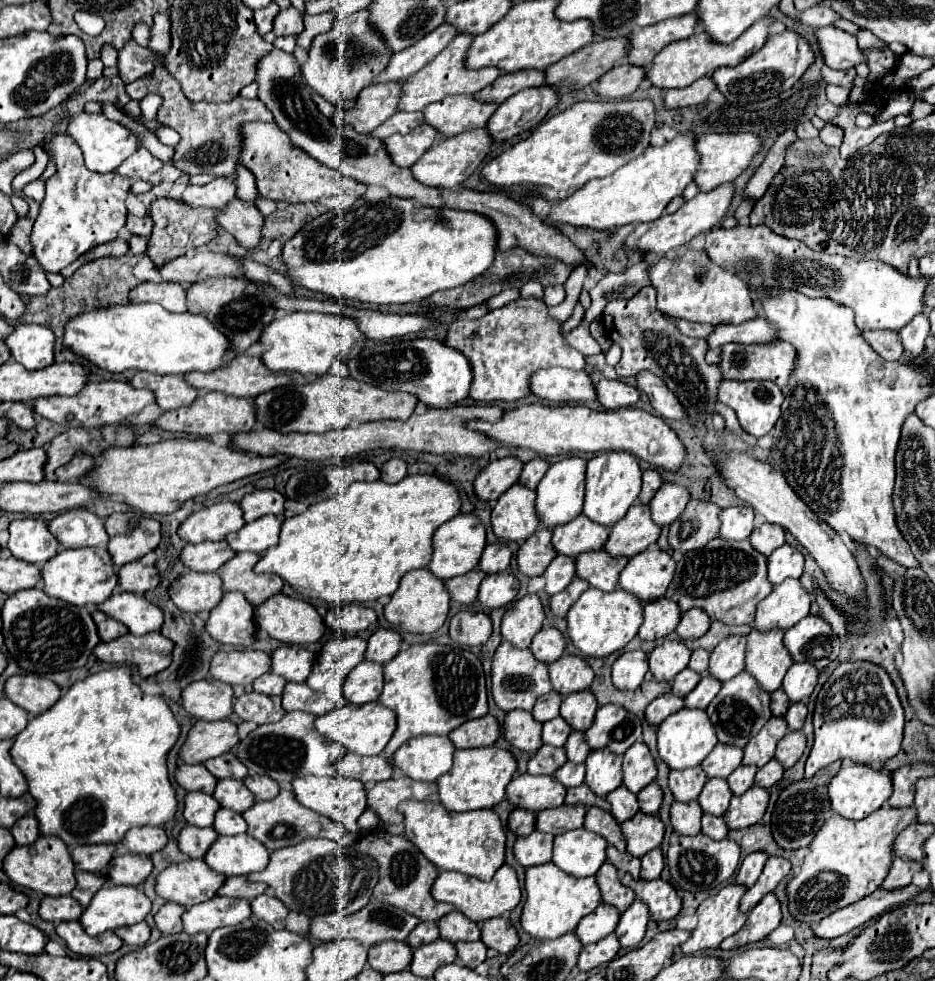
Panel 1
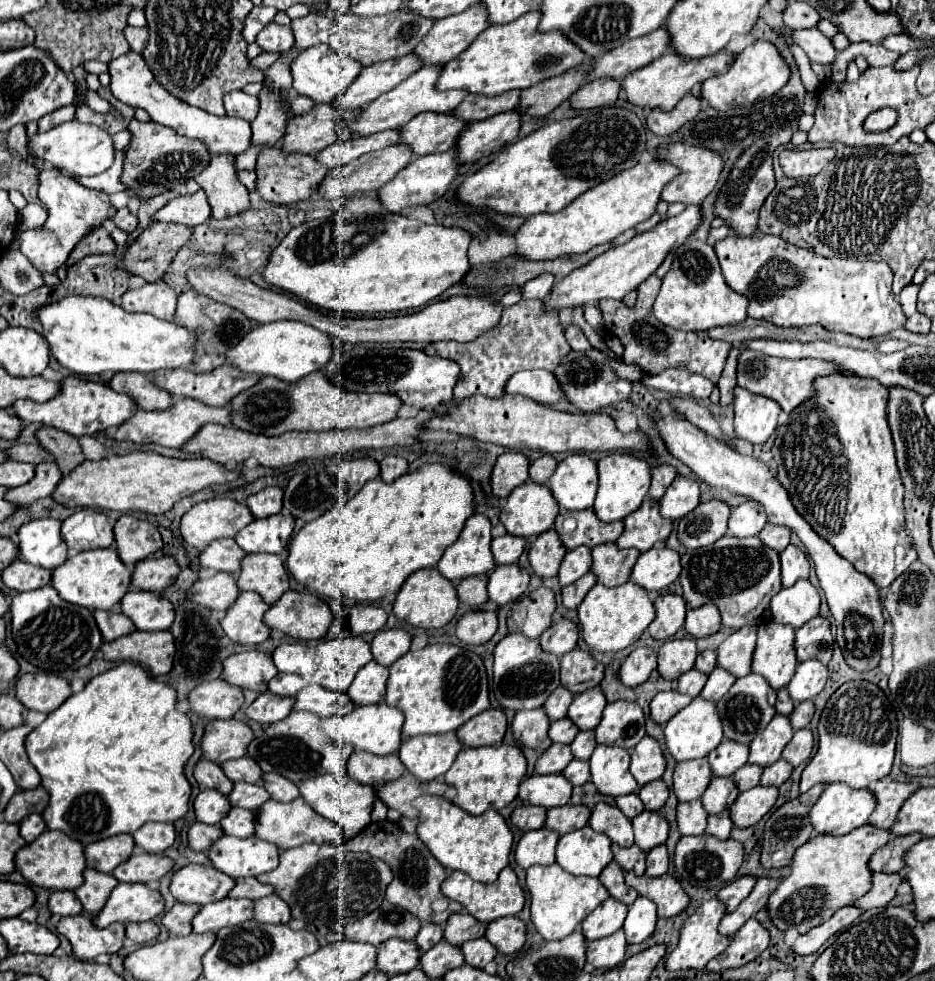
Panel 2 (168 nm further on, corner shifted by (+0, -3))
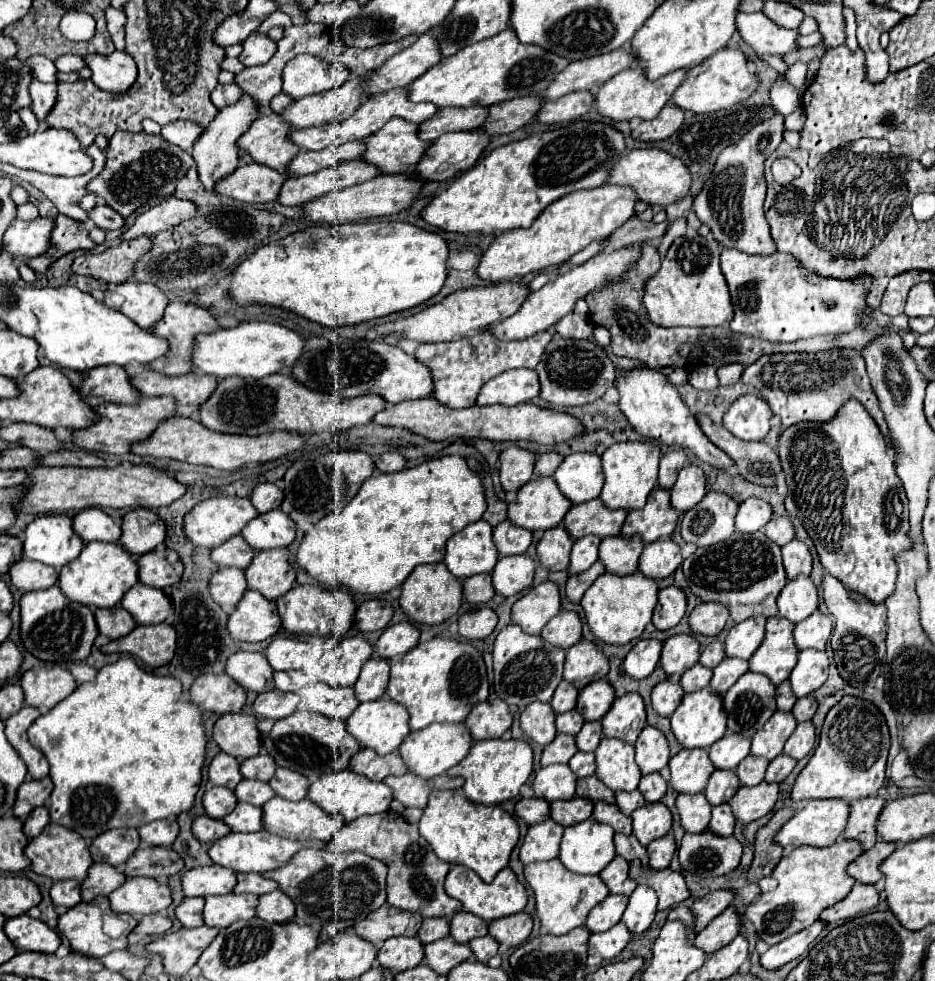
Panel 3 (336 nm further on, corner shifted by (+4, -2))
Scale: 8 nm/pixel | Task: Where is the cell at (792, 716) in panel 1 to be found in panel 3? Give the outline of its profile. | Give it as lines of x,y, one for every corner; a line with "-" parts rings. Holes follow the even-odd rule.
805,696
805,698
799,698
797,704
793,706
793,716
797,722
805,722
805,720
811,720
813,714
817,710
817,700
813,696

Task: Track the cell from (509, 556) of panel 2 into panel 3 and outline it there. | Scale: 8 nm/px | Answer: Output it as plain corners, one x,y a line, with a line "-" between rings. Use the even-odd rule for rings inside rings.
503,520
497,528
493,528
493,540
501,556
523,554
531,546
533,532
521,526
515,526
511,520

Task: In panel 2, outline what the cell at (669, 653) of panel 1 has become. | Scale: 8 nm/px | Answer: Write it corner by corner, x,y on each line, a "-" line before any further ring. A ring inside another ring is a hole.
671,639
657,653
657,671
663,679
677,679
693,669
697,657
695,639

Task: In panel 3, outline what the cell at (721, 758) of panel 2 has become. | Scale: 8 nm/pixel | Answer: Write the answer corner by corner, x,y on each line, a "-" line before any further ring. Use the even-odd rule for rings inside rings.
727,734
709,748
709,758
715,768
733,770
749,754
749,750
751,740
741,738
741,734

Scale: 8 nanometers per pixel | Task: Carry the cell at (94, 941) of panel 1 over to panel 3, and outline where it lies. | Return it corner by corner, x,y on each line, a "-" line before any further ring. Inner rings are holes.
95,898
93,902
81,902
59,916
59,932
69,938
71,948
85,956
103,958
115,950
127,948
127,934
137,926
137,920
129,914
121,918
129,924
127,932
119,938
111,938
103,932
103,914
111,912
107,898

